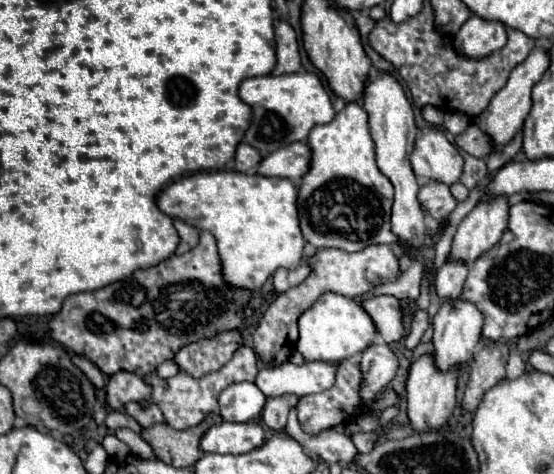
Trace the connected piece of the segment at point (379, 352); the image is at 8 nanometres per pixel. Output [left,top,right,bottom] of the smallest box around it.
[360,343,398,401]

